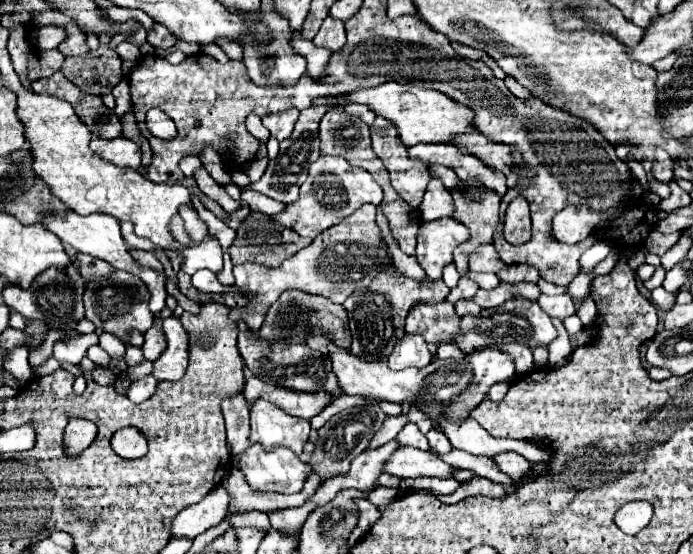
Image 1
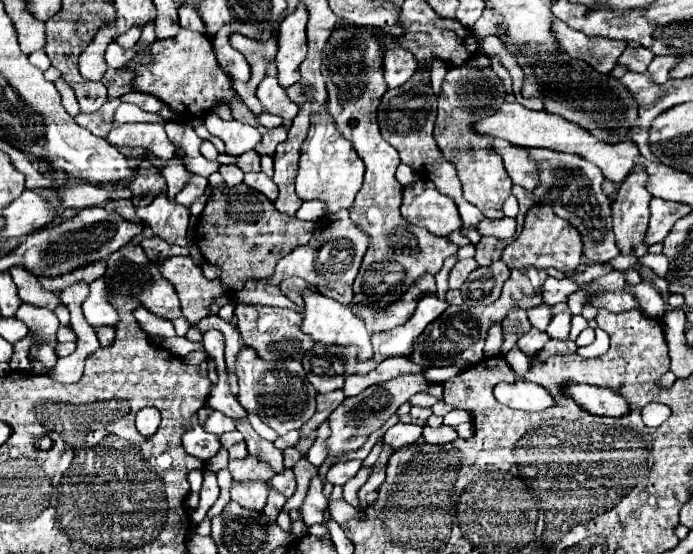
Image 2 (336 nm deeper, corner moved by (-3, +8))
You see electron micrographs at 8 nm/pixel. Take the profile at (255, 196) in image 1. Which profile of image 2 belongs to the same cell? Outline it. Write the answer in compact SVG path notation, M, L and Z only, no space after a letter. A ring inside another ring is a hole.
M263 172L259 174L245 174L245 180L243 180L247 186L251 186L253 190L259 190L261 194L265 194L269 200L275 200L277 198L277 186L271 178L267 178Z

